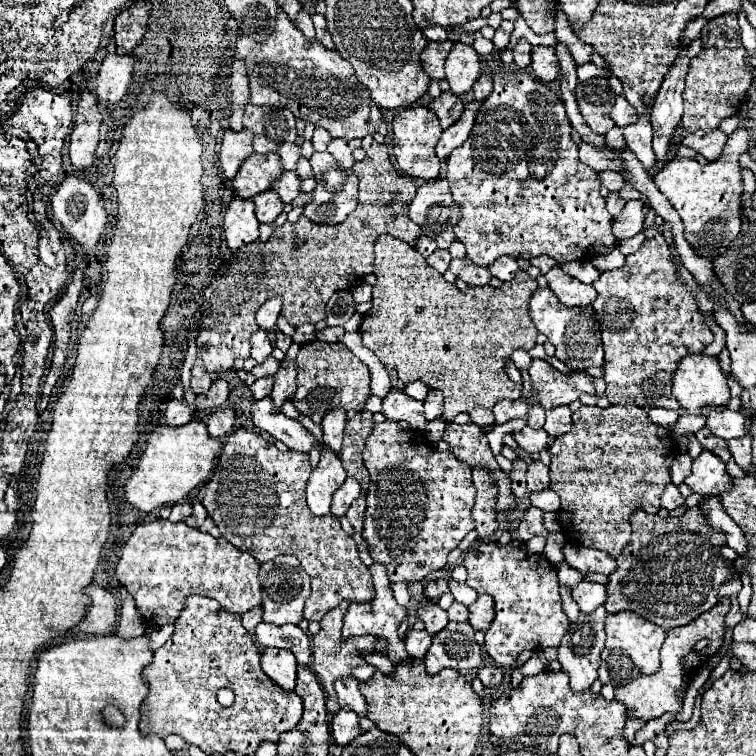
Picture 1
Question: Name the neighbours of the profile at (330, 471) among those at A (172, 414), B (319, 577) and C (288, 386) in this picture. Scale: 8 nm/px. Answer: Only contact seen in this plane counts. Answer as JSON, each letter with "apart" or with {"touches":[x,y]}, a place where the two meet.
{"A":"apart","B":{"touches":[306,500]},"C":"apart"}

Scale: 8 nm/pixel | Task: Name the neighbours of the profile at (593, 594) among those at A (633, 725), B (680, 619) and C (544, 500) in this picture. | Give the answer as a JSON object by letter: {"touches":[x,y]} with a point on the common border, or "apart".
{"A":"apart","B":{"touches":[605,594]},"C":"apart"}

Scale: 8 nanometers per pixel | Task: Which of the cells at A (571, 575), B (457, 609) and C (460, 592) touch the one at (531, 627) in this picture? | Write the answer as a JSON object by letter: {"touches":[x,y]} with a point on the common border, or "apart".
{"A":{"touches":[557,575]},"B":"apart","C":{"touches":[473,588]}}

